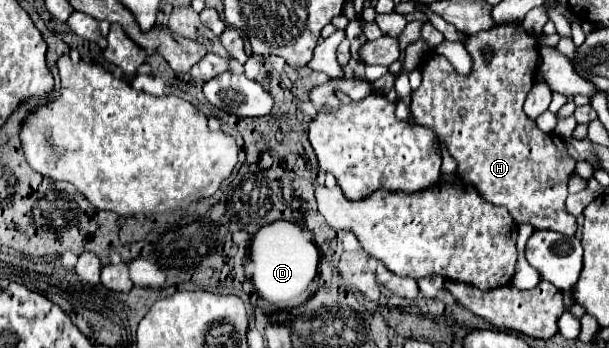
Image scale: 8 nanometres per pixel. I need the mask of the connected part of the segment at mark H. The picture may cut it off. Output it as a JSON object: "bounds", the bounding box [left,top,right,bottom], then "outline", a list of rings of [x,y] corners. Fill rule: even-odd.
{"bounds":[412,22,576,236],"outline":[[[522,22],[500,24],[490,30],[482,30],[478,34],[466,36],[464,48],[472,58],[472,72],[458,74],[454,66],[440,54],[428,54],[422,64],[422,86],[412,92],[412,116],[416,124],[430,126],[436,130],[438,138],[446,142],[450,154],[458,162],[456,174],[474,184],[480,196],[486,202],[500,204],[508,208],[516,224],[530,222],[536,230],[554,230],[564,236],[576,234],[576,218],[566,210],[564,202],[568,196],[568,178],[574,172],[574,158],[568,156],[566,144],[556,134],[544,134],[532,118],[528,118],[522,110],[526,94],[534,86],[536,66],[538,66],[538,48],[536,36],[528,34]],[[482,48],[492,50],[490,62],[484,60]]]}

